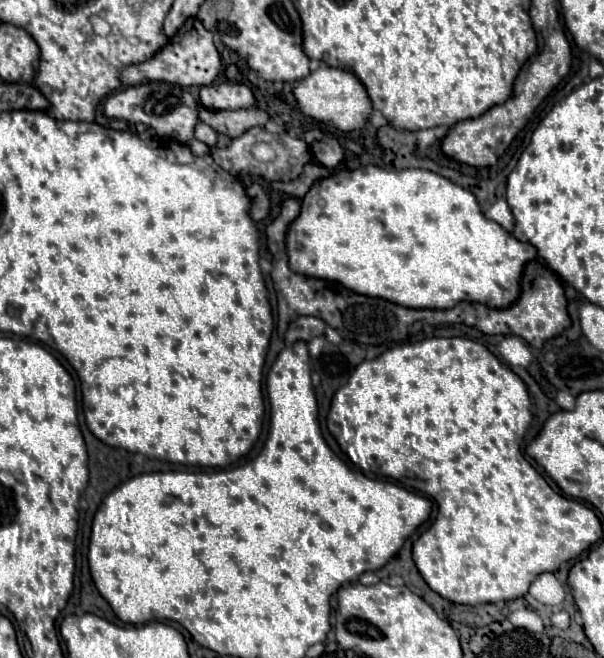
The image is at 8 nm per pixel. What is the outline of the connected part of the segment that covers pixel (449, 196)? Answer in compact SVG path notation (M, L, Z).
M368 165L364 169L340 169L332 177L322 179L316 185L312 185L312 189L302 199L302 211L300 211L298 219L288 229L286 245L288 245L288 257L290 257L292 271L302 273L306 277L338 281L356 293L362 293L368 297L382 297L396 305L412 307L412 309L452 309L460 301L482 303L486 307L496 307L496 309L510 307L516 301L516 295L520 295L520 275L524 271L524 265L528 261L536 259L536 247L532 247L530 243L518 241L512 233L508 233L496 221L486 219L480 211L476 197L468 189L462 189L460 185L452 183L450 179L436 175L432 171L426 171L426 169L386 171L386 169L380 169L374 165Z

